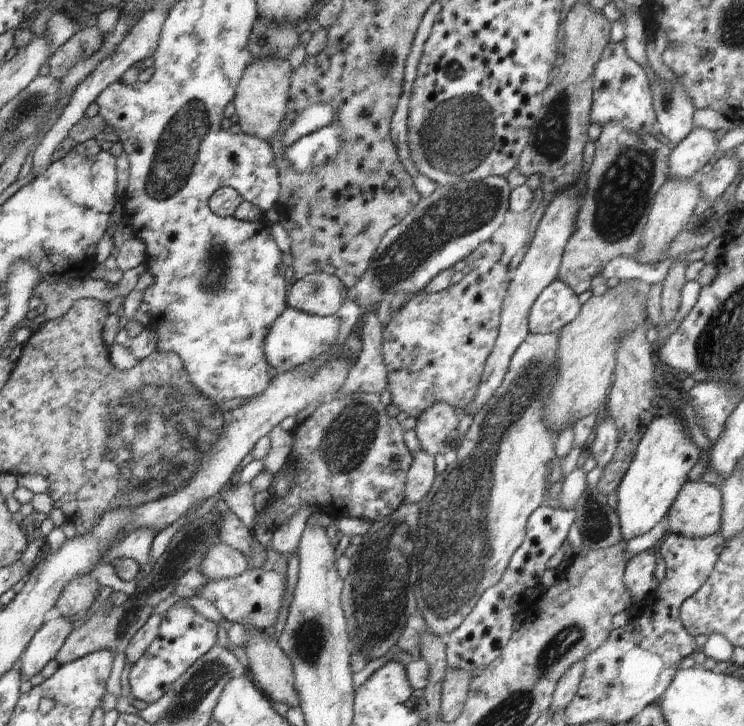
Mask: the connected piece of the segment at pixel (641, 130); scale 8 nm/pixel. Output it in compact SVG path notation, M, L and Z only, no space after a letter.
M624 40L619 44L611 42L603 50L593 74L591 122L597 122L602 128L610 119L618 119L629 131L639 135L652 133L650 130L657 121L652 95L644 69L626 55Z

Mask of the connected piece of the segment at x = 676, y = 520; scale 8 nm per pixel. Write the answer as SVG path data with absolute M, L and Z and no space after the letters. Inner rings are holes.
M686 481L668 511L668 532L699 539L715 535L722 522L723 498L719 486Z

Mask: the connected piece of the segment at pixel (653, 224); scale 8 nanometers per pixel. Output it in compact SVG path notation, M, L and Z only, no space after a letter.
M668 177L666 182L654 195L652 209L648 212L643 230L643 247L639 256L634 259L640 263L656 263L666 259L665 252L675 236L690 226L690 217L701 199L700 185L694 177Z

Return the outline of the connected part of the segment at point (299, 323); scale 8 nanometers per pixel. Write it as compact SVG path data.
M292 307L287 309L276 319L268 336L265 338L264 352L266 360L278 373L292 371L296 367L306 365L309 361L321 356L323 352L333 353L339 349L336 344L340 318L338 315L311 315Z

